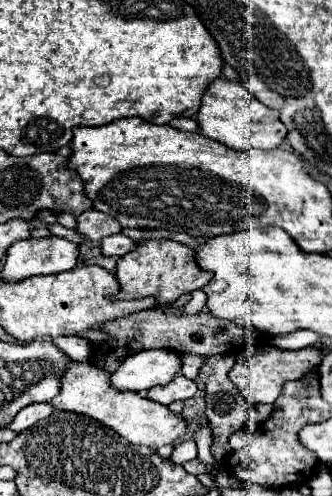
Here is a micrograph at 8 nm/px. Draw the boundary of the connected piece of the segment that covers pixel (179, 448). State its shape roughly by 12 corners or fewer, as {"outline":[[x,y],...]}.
{"outline":[[186,440],[175,446],[170,459],[182,465],[197,458],[196,443]]}

